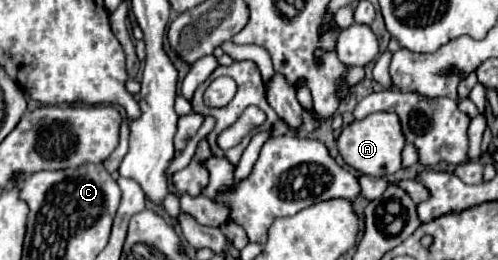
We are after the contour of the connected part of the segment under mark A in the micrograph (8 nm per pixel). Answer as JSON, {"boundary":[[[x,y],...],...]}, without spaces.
{"boundary":[[[375,112],[363,120],[353,120],[349,126],[343,126],[337,138],[337,150],[343,160],[355,170],[373,176],[373,178],[389,178],[401,170],[401,150],[405,146],[405,138],[401,134],[399,118],[387,112]]]}

